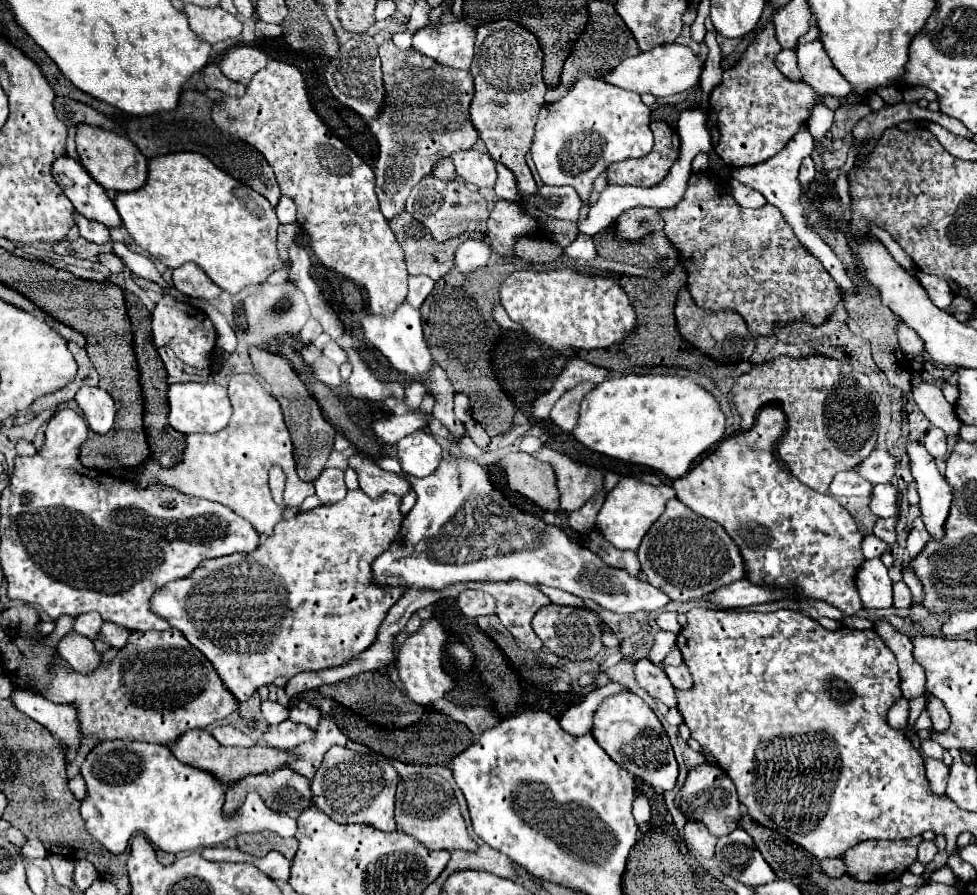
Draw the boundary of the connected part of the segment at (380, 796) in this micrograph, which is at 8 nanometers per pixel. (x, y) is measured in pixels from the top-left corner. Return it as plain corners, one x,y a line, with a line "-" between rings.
332,746
314,780
312,780
312,794
314,804
326,812
334,822
340,824
368,824
382,832
396,830
394,822
394,792
398,786
398,772
392,764
378,760
378,756
358,754
354,750

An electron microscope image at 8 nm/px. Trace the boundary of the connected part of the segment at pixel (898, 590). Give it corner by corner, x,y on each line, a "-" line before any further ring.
904,582
894,584
894,606
896,608
908,608
912,604
912,594
910,588

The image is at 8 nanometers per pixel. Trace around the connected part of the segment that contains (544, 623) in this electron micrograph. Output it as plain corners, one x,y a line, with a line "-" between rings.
550,604
548,608
540,608
532,620
532,628
542,640
546,648
550,648
560,658
570,660
590,660
594,658
602,648
602,632
598,624
598,616
590,610
582,608
570,608
570,606
556,606

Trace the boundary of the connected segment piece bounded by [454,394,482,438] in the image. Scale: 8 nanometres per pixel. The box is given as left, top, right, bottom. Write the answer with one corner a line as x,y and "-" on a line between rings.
456,394
454,396
454,414
456,418
466,426
466,434
474,438
474,432
478,434
482,430
482,426
478,426
474,420
472,420
472,414
470,414
470,402
468,402
468,396
466,394

